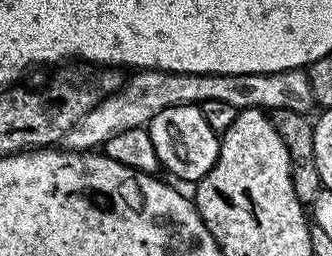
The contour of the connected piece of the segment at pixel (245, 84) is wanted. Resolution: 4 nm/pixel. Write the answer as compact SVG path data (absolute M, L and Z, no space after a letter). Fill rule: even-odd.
M144 69L133 74L117 93L105 97L80 123L66 132L64 145L67 149L94 151L105 146L112 135L120 131L132 131L149 126L150 120L164 107L177 105L201 106L208 99L228 103L237 109L260 109L273 111L287 109L309 114L310 105L315 104L314 92L310 86L309 72L300 69L276 71L275 73L253 73L252 75L216 75L215 73L165 73L159 69Z

